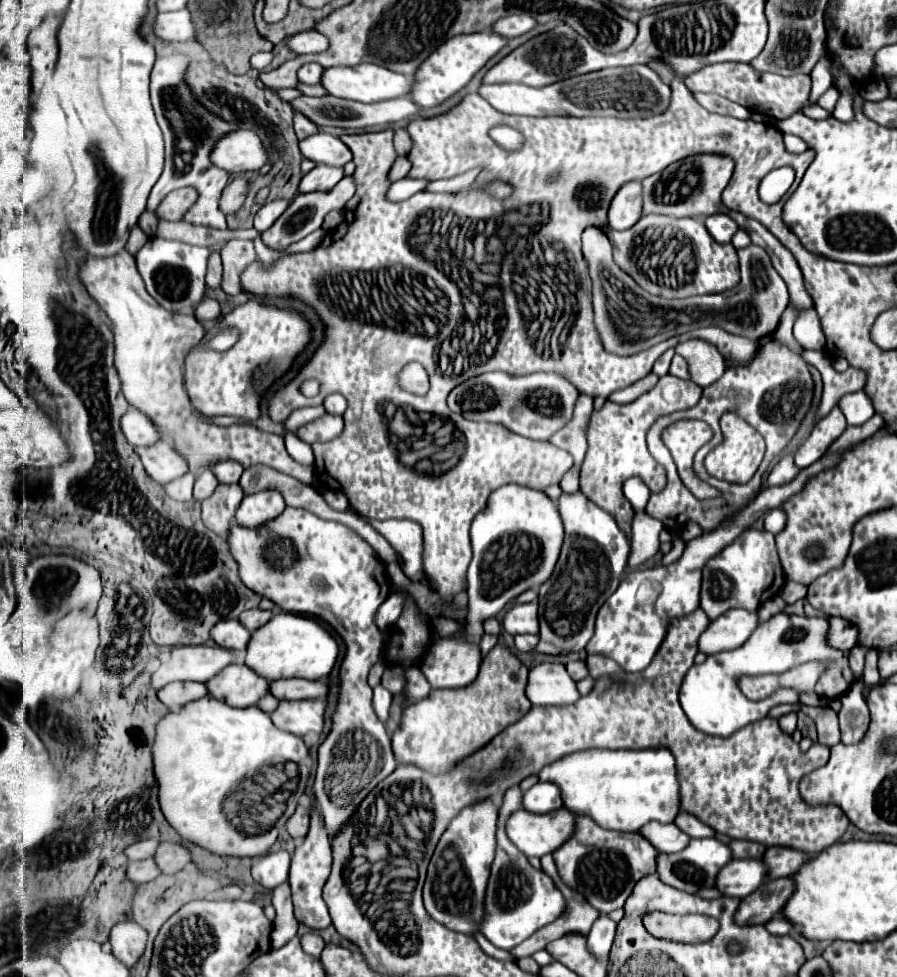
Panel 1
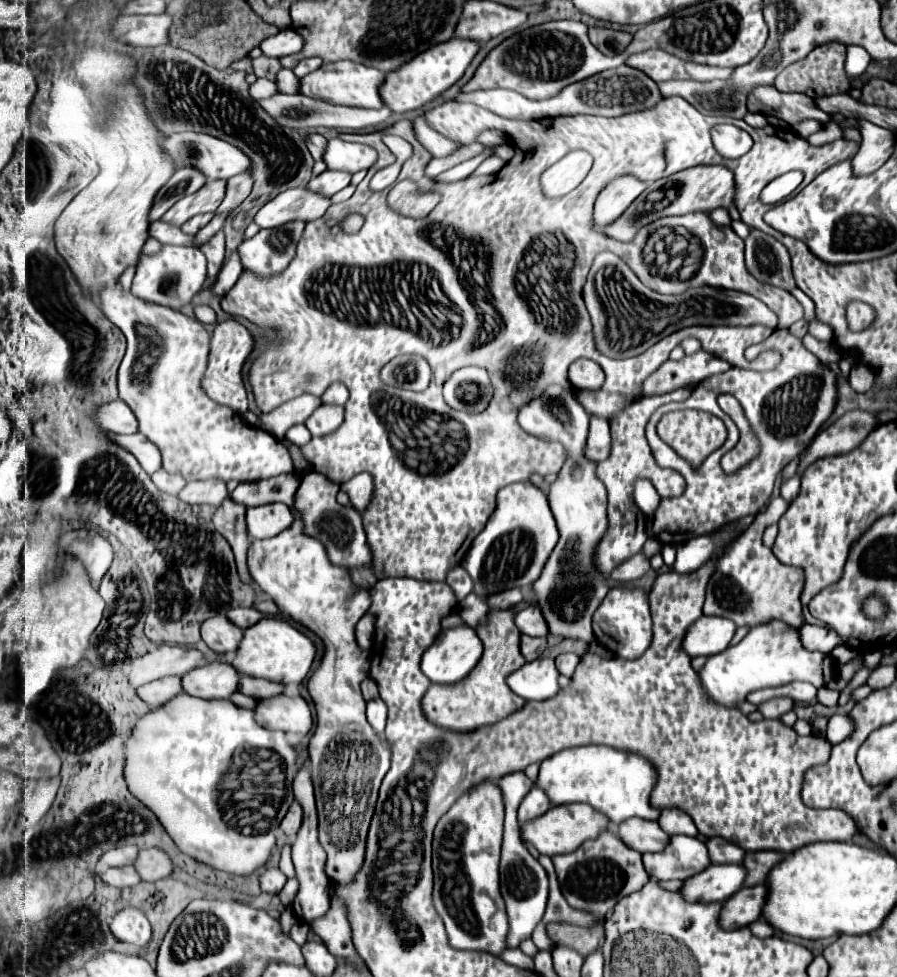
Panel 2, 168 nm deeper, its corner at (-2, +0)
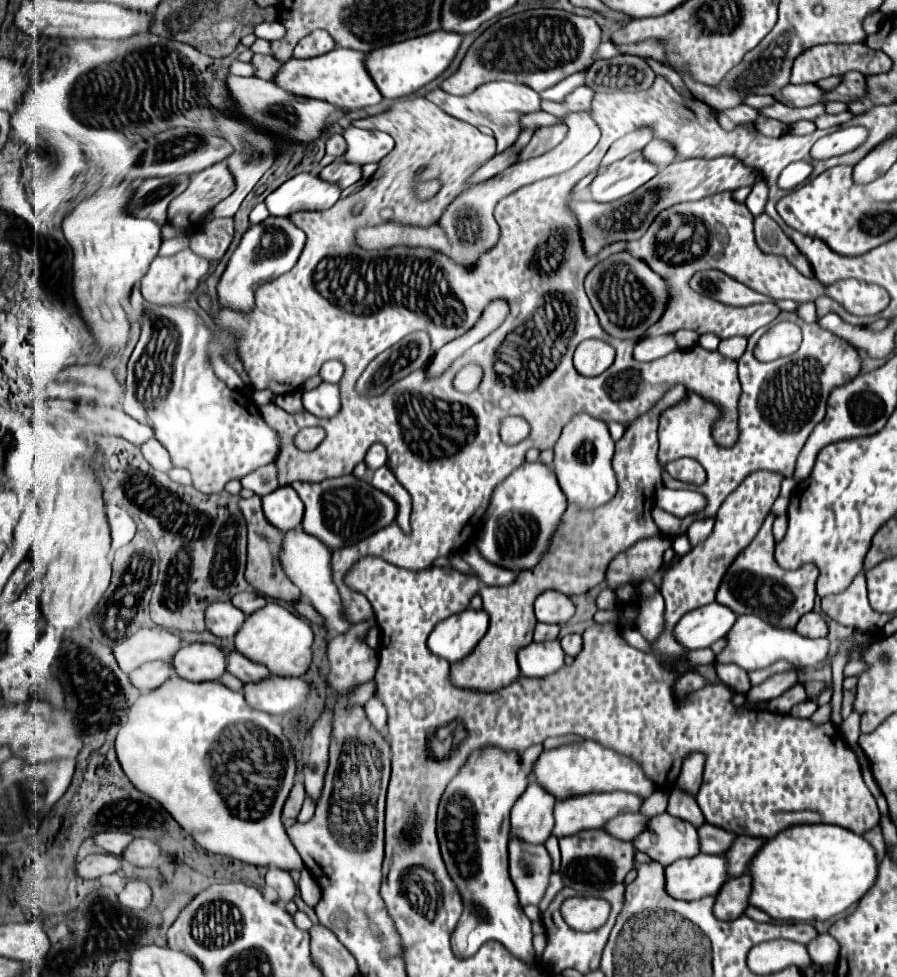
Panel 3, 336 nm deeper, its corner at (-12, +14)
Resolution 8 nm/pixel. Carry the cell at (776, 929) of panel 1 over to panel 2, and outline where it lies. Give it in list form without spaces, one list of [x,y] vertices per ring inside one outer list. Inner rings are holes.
[[[756,919],[754,923],[750,923],[750,925],[748,925],[748,929],[750,929],[756,937],[762,937],[762,939],[764,939],[764,937],[772,937],[772,935],[774,935],[774,929],[772,929],[764,919]]]

